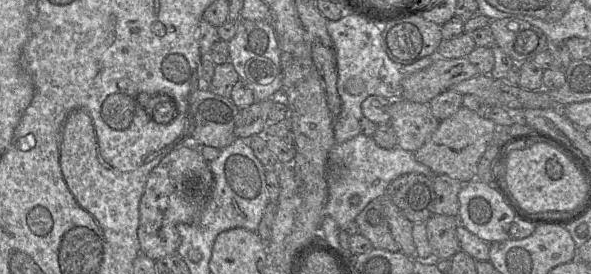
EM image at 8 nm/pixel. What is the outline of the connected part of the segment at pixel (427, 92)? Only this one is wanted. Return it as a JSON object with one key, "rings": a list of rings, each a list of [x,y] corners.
{"rings":[[[434,56],[433,63],[402,80],[402,97],[405,100],[428,104],[435,96],[463,80],[479,74],[467,57],[445,59]]]}

